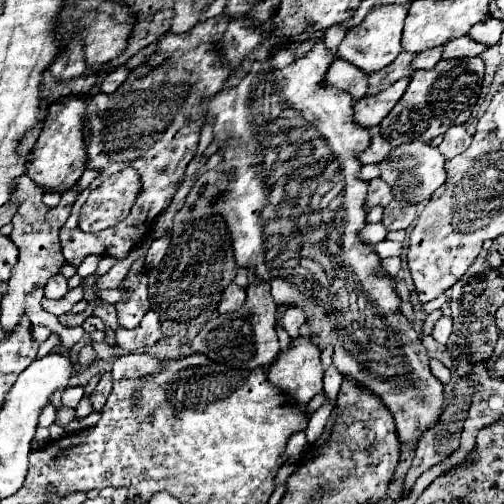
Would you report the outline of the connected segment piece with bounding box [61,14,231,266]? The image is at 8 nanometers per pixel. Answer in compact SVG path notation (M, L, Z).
M221 14L199 22L189 32L163 34L157 40L157 50L133 68L127 80L113 94L99 92L87 100L87 116L83 118L87 168L99 170L99 178L95 178L91 186L95 188L101 180L107 180L121 168L131 166L141 174L143 188L131 214L115 228L107 228L103 232L83 232L79 228L79 210L85 204L89 190L77 198L69 220L61 228L61 248L69 264L79 266L87 254L125 258L129 250L145 238L147 224L169 206L177 182L183 178L185 166L199 144L199 120L203 120L203 112L199 112L199 98L216 94L231 75L229 67L215 56L215 40L223 36L223 28L227 28L227 16Z

